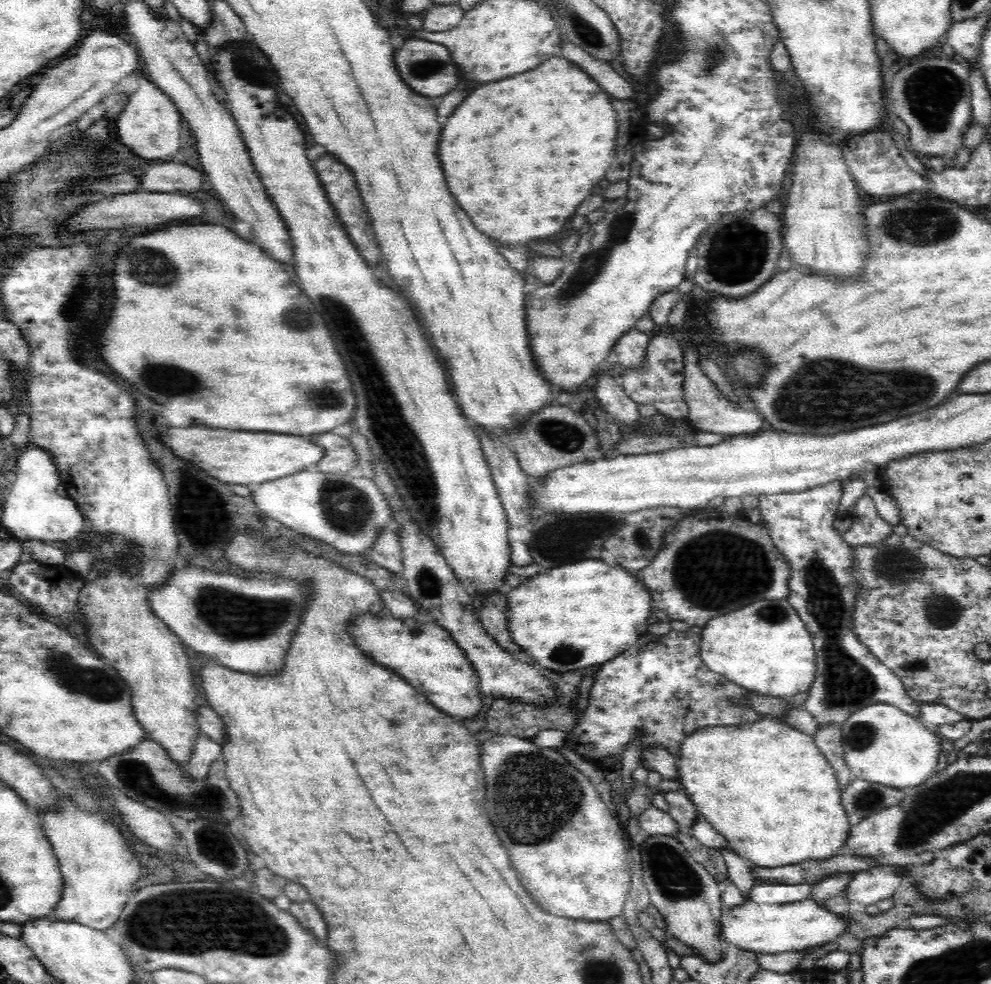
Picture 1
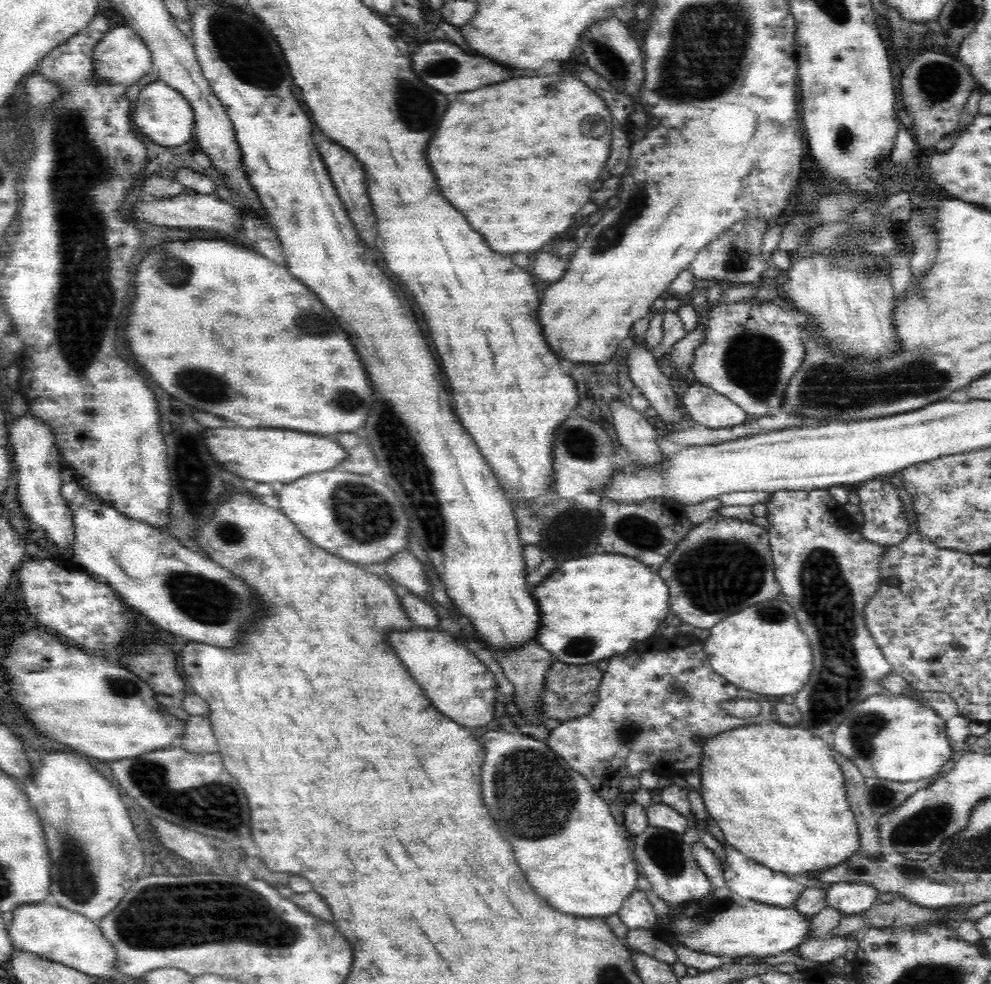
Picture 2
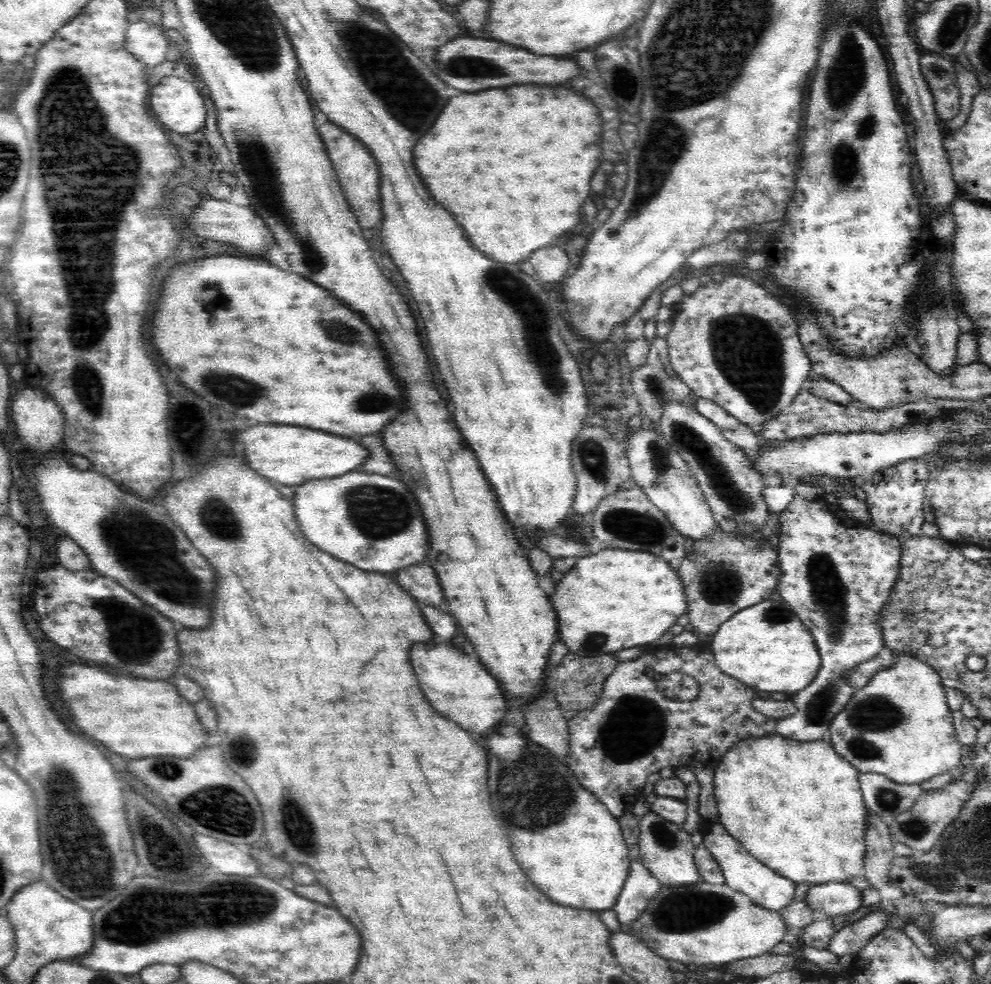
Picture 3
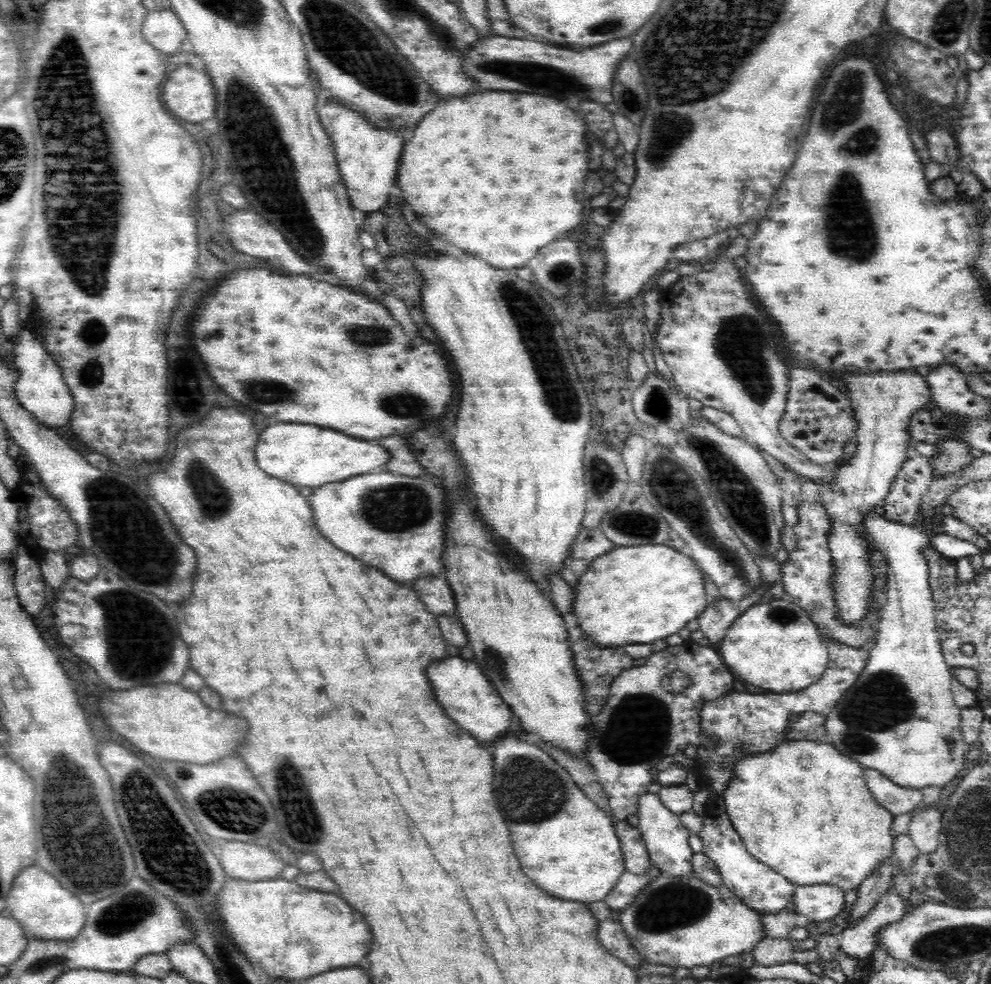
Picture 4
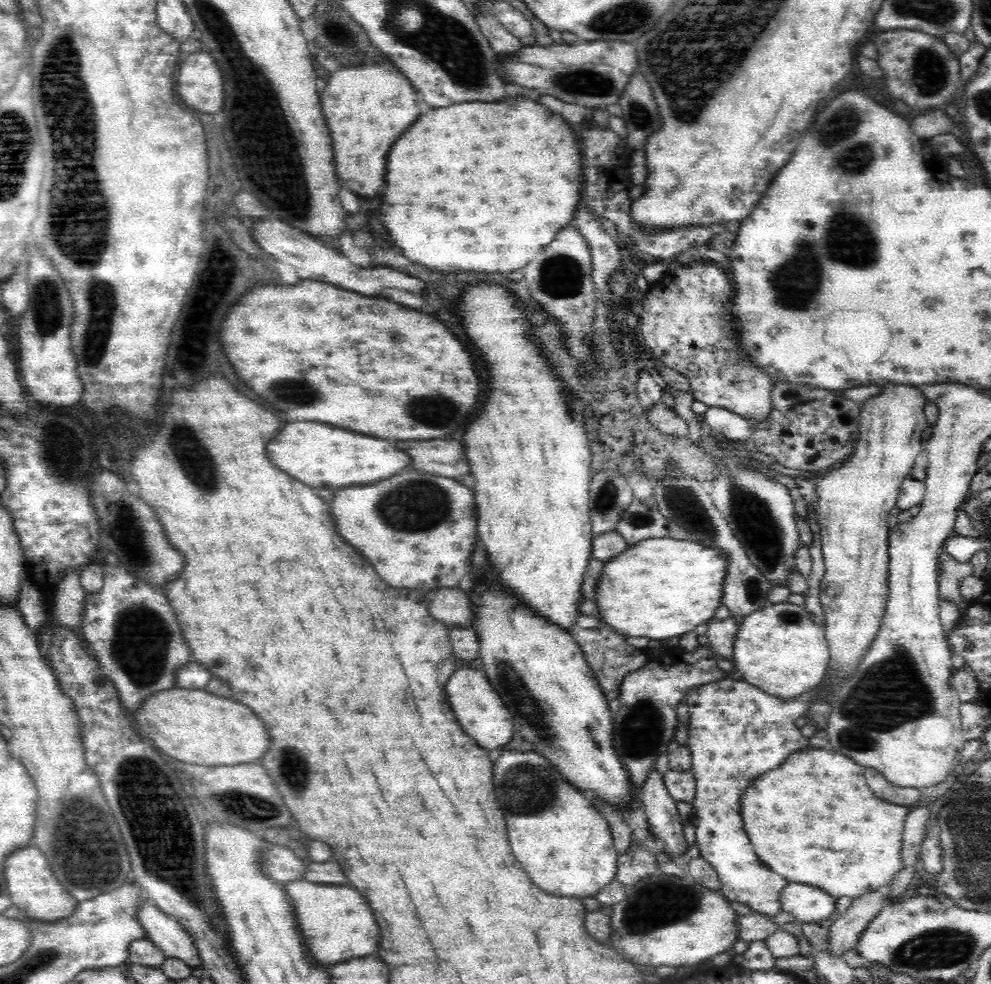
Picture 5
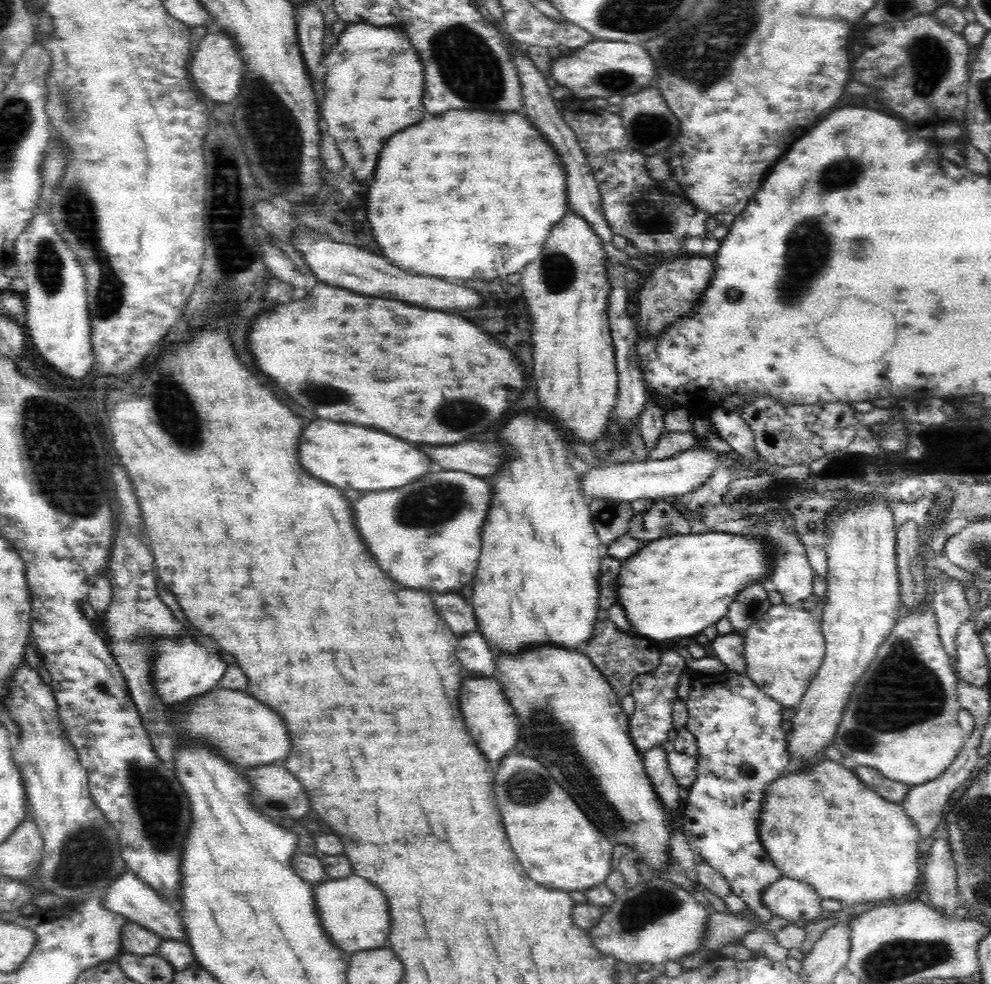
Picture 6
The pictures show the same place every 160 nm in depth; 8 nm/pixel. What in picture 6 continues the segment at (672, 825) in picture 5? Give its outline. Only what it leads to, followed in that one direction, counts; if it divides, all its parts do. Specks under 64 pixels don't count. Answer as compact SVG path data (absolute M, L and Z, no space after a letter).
M662 745L648 750L644 754L644 770L648 773L648 780L652 781L652 788L656 791L656 796L660 799L660 804L666 806L666 815L674 814L678 808L680 800L680 785L676 782L676 777L672 776L672 771L668 768L667 752Z

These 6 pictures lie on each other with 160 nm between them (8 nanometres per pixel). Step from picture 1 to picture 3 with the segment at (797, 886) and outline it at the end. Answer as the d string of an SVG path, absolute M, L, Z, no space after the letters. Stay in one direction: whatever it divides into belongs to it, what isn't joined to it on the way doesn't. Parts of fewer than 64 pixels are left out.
M721 822L709 823L702 830L703 843L722 869L725 884L752 904L766 907L768 910L779 911L790 905L795 896L797 883L788 880L784 875L768 868L765 864L756 860L730 833Z

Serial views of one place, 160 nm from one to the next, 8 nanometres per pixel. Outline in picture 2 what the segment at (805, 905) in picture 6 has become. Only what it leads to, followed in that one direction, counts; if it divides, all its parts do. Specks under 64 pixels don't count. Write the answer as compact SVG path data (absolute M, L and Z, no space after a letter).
M864 882L830 883L827 888L826 907L840 910L843 914L858 914L878 903L879 890Z

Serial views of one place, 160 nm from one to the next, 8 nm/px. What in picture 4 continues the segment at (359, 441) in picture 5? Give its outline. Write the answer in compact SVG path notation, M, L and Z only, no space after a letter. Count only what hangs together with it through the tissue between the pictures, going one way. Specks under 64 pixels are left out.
M280 422L268 426L257 439L256 458L258 466L270 476L284 479L288 483L318 487L324 482L340 482L372 470L383 470L390 453L380 444L352 438L340 432L322 432L316 426L304 426L294 422Z

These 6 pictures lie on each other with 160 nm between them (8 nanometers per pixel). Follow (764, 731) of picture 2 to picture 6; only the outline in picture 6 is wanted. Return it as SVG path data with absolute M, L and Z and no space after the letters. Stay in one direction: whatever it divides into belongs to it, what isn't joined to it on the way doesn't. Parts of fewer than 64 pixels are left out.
M824 760L824 762L818 761L812 764L816 764L816 766L814 766L812 770L808 770L808 772L794 772L794 774L788 774L788 776L784 776L784 778L776 778L765 793L765 802L760 808L760 819L757 820L757 832L772 862L776 864L776 867L780 868L784 876L808 883L822 899L835 899L840 902L846 902L846 904L854 905L872 901L880 902L880 900L896 900L909 895L910 892L914 890L916 880L918 880L918 876L920 876L920 852L918 852L918 842L921 840L918 827L914 825L912 817L906 814L901 803L890 802L882 798L879 794L876 794L874 790L866 788L866 786L856 778L856 774L854 774L852 770L846 770L841 763L838 764L838 762Z

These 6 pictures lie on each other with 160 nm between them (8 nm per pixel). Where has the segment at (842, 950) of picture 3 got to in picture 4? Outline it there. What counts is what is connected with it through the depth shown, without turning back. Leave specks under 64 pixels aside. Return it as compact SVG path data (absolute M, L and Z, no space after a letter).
M893 884L890 885L886 894L862 920L848 925L843 930L840 949L848 956L860 961L866 960L875 949L877 932L888 923L902 920L906 910L904 898L900 896Z

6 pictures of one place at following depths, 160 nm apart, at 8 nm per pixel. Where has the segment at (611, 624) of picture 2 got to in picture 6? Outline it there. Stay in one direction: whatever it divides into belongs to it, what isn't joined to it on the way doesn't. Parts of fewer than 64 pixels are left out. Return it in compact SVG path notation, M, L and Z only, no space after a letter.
M708 532L656 538L623 560L618 574L617 604L626 609L634 631L642 636L650 636L654 641L694 637L727 617L728 606L738 592L768 579L768 560L766 545L752 535Z

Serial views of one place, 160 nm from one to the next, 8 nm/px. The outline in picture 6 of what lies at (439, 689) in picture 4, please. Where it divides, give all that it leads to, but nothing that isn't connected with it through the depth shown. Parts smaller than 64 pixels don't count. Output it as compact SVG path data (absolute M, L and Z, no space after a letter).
M494 676L464 680L462 692L460 692L460 710L464 714L464 722L468 726L468 732L472 734L474 742L486 754L488 760L500 762L516 746L518 717L510 716L510 714L514 714L514 709L501 690L500 682L497 682Z

